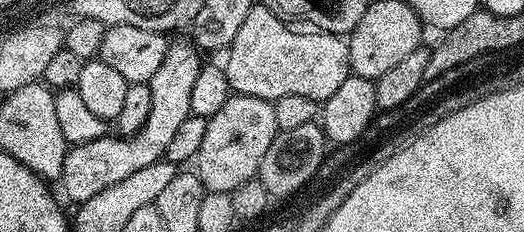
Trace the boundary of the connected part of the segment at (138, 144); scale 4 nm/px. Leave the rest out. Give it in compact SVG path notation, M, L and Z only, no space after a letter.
M175 40L164 55L164 63L160 63L156 75L152 75L148 83L152 95L152 111L148 111L148 119L139 133L133 136L107 135L92 139L92 143L80 143L67 148L60 186L68 200L81 203L92 199L92 195L100 195L104 187L112 187L112 183L120 183L120 179L125 179L127 175L133 175L135 171L165 158L168 142L176 136L180 123L192 116L192 86L204 64L203 54L189 40L186 41Z

